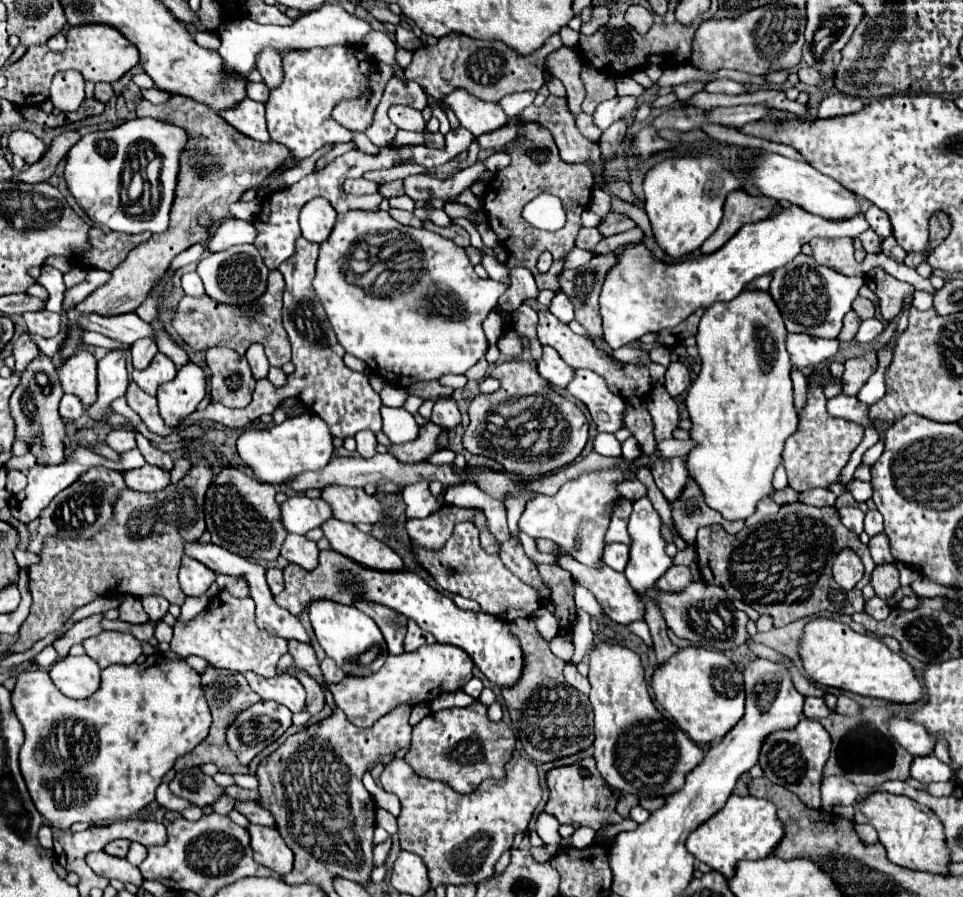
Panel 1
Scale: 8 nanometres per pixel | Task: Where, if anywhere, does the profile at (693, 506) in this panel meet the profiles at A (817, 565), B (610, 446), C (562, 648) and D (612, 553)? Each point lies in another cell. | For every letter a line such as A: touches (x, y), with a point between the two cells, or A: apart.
A: touches (720, 527)
B: apart
C: apart
D: apart

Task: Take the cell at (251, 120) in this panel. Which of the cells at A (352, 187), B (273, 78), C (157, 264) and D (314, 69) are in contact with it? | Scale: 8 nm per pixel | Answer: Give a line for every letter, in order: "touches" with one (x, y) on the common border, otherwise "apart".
A: apart
B: apart
C: touches (242, 132)
D: touches (266, 122)

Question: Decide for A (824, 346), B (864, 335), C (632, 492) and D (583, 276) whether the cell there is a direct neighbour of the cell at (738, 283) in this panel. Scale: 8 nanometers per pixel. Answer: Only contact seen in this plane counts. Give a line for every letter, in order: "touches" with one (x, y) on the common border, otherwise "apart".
A: apart
B: apart
C: apart
D: touches (602, 286)

